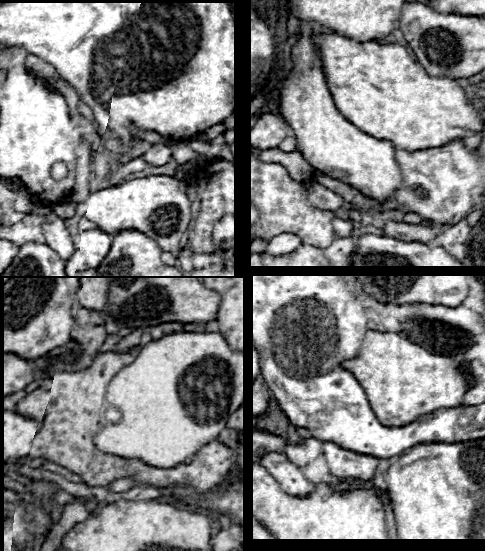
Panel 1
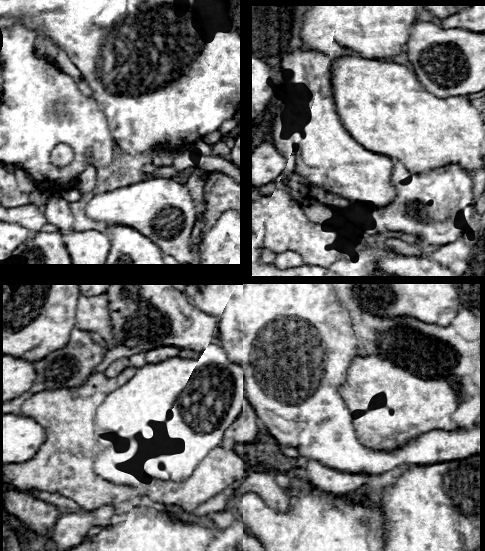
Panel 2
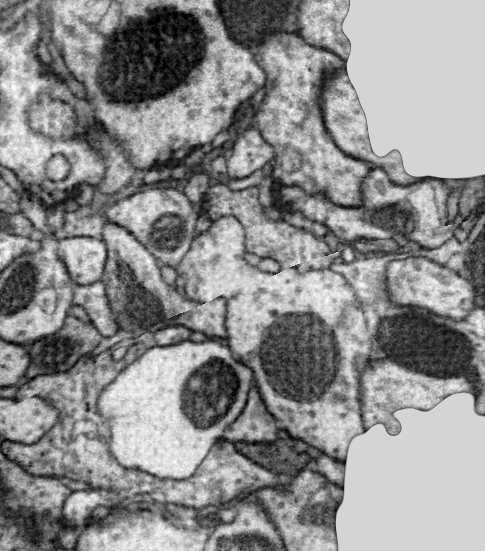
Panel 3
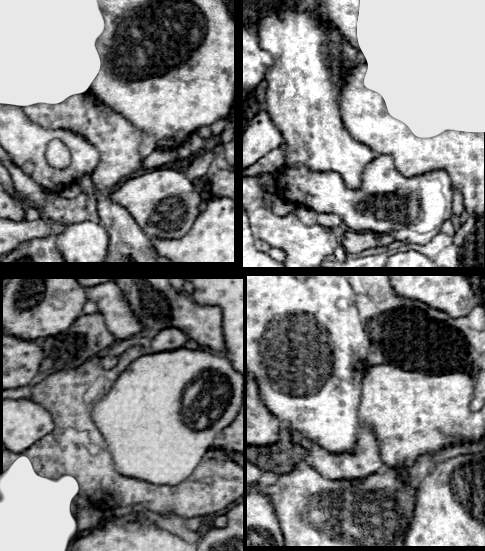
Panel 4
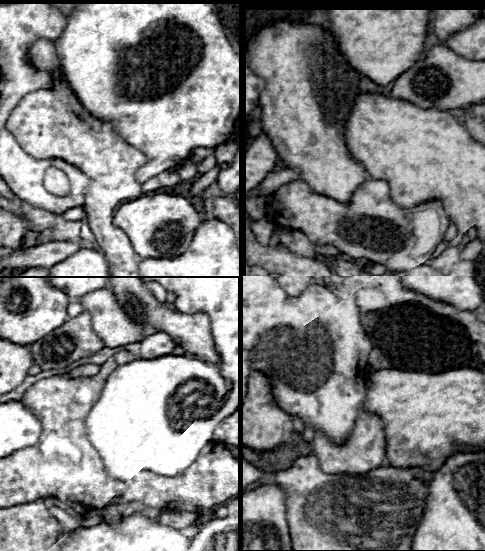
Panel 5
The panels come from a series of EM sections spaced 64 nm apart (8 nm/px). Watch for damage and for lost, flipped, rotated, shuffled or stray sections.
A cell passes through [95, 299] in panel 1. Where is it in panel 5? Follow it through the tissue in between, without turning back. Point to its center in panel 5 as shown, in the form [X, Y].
[110, 321]

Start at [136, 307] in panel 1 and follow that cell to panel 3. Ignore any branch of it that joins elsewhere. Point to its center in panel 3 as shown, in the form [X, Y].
[142, 303]

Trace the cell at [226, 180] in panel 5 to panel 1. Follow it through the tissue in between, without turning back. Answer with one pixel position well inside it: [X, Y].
[270, 131]

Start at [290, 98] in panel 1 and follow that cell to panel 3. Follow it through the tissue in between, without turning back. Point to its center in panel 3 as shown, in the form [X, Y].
[291, 119]

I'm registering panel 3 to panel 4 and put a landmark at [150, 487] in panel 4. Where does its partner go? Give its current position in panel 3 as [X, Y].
[156, 481]

